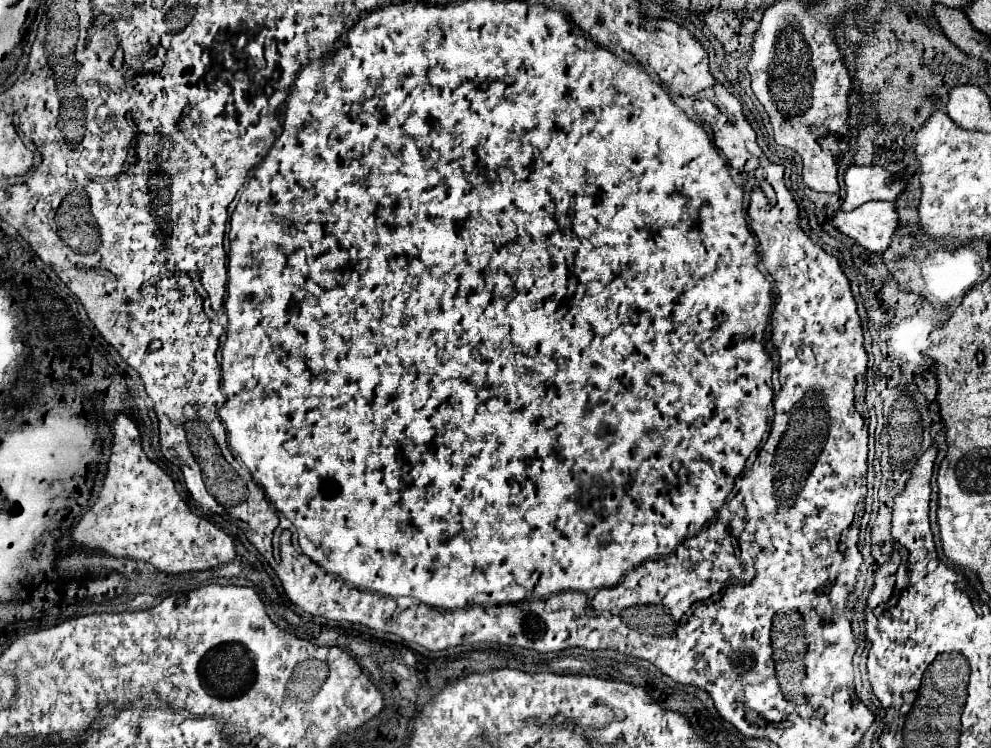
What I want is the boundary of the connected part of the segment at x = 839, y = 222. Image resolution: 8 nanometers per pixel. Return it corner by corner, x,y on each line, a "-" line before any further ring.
869,201
849,213
839,211
833,225
867,251
883,253
899,227
899,215
891,201

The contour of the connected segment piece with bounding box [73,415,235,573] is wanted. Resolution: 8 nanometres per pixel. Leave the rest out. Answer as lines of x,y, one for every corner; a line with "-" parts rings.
127,415
113,423
113,447
97,503
73,529
73,541
115,557
143,559
165,573
205,571
233,561
233,537
192,512
175,491
173,479
143,453
139,431

